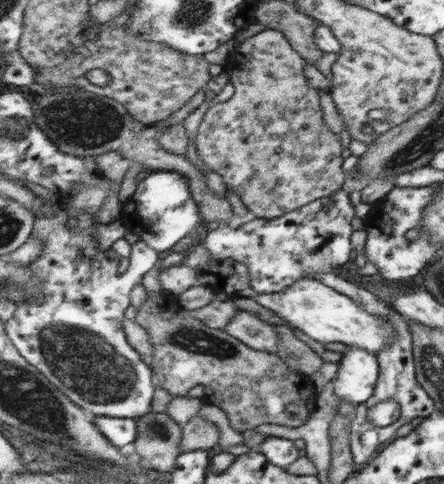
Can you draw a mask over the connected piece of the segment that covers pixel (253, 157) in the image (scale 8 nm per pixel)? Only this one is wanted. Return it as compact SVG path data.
M259 32L257 36L237 43L225 71L231 73L235 94L225 102L211 106L198 128L197 150L201 160L223 176L229 188L241 194L254 218L280 218L314 200L331 196L345 180L341 144L325 116L325 90L313 88L313 76L303 68L309 66L297 49L281 32Z

